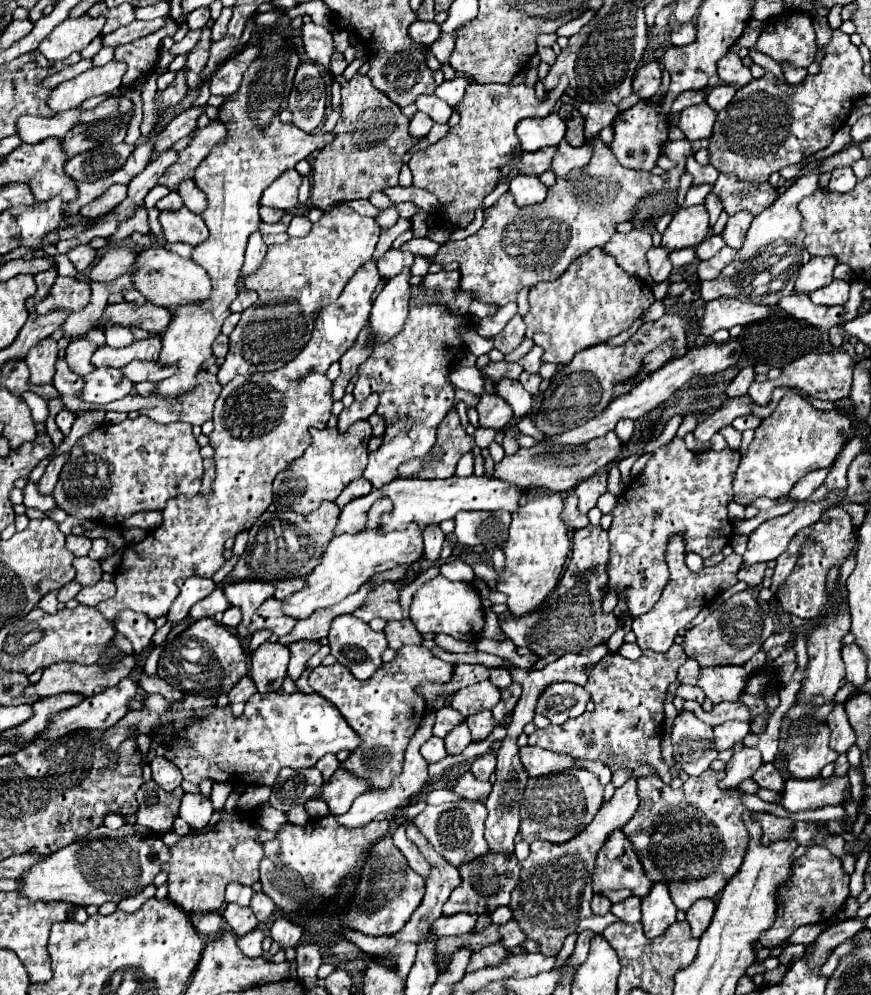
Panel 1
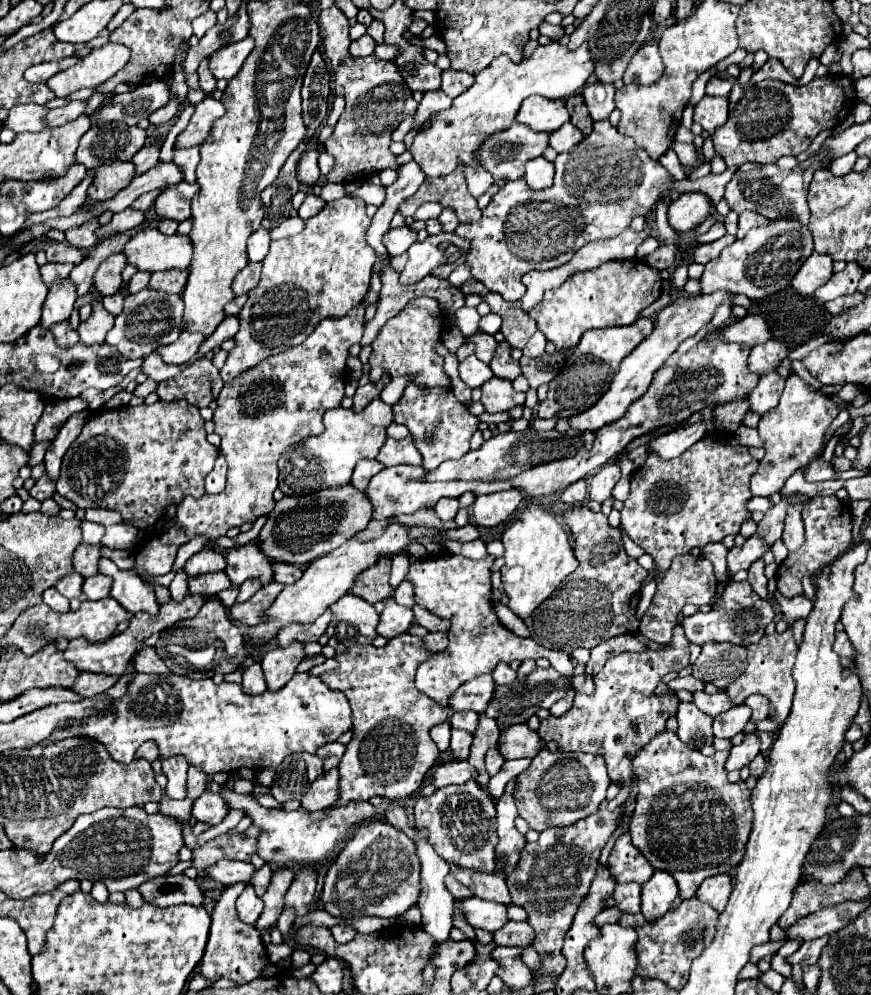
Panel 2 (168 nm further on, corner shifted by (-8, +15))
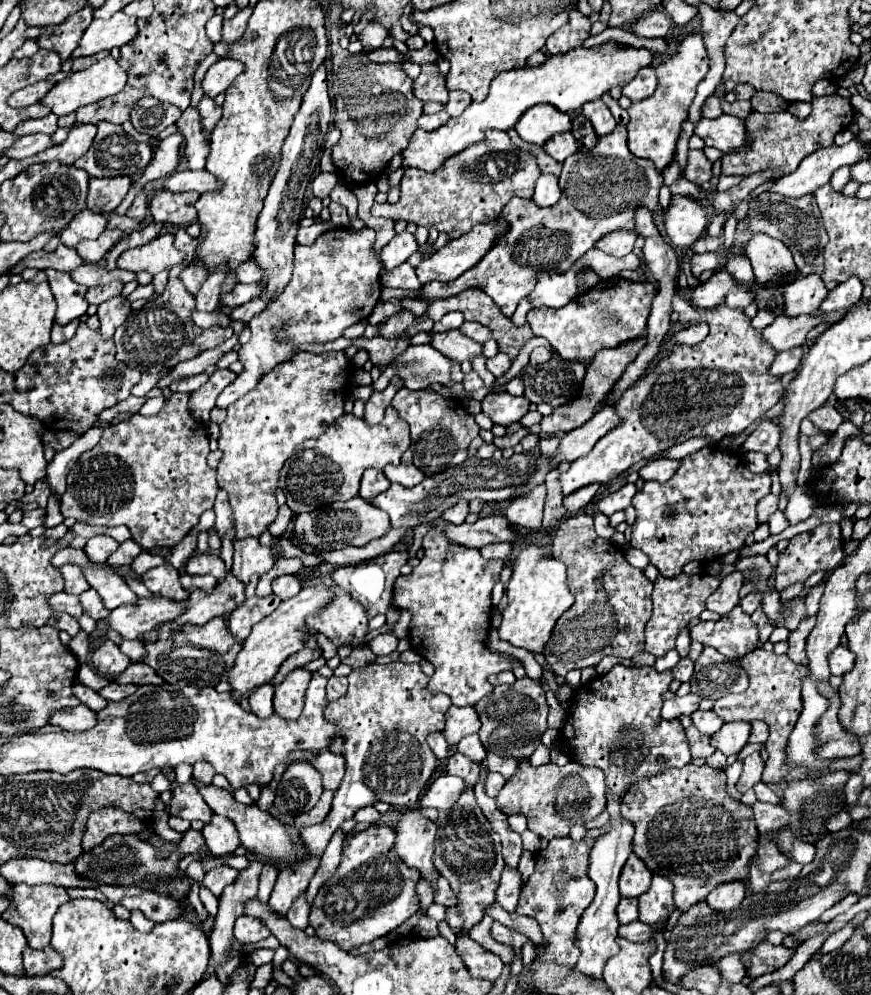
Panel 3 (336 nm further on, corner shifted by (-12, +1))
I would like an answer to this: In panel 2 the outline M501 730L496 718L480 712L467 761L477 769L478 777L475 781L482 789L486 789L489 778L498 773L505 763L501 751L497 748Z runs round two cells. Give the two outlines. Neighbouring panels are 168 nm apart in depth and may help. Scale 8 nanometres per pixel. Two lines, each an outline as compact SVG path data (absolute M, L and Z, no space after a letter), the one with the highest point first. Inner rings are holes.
M480 712L478 725L471 743L468 763L478 771L478 782L482 789L486 789L491 775L488 775L485 768L485 753L489 747L497 746L502 727L498 726L496 718L488 717L487 713Z
M497 746L489 747L488 751L485 753L485 768L488 775L494 776L495 773L500 771L504 763L505 760L499 748L497 748Z

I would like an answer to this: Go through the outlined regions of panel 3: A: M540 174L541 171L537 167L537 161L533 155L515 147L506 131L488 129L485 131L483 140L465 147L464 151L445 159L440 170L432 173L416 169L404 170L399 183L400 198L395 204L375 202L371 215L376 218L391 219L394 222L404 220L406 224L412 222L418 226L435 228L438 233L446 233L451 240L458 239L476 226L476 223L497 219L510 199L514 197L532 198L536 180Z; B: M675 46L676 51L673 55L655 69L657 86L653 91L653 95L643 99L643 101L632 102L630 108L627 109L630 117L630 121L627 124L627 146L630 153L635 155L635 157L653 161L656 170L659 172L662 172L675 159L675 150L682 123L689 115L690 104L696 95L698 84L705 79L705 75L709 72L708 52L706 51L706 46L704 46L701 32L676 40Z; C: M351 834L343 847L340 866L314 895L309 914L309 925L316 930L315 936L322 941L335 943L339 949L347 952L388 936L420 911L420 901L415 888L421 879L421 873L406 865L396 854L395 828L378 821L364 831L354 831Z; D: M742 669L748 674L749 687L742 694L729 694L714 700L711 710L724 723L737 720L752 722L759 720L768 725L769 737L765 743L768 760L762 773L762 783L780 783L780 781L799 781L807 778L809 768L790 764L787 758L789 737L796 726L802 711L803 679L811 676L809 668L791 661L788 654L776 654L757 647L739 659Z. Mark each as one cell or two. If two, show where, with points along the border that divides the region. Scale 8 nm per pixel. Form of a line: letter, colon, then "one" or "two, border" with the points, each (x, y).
A: one
B: one
C: one
D: one

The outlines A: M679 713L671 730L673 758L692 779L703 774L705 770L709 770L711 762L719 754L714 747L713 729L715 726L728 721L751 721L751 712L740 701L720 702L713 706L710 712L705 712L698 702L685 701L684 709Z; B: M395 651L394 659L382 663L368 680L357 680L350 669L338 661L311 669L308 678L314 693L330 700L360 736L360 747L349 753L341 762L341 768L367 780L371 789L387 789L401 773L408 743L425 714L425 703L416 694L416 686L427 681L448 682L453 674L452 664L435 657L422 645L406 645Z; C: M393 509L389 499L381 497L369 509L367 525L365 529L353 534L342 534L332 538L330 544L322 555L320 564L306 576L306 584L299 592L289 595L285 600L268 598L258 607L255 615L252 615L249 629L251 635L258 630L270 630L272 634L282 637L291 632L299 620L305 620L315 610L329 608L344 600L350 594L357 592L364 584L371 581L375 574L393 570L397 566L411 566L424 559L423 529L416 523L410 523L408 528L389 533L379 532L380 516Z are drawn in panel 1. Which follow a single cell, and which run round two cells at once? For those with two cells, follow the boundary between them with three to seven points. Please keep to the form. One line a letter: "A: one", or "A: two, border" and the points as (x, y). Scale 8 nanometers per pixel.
A: two, border (684, 709), (691, 711), (712, 729)
B: one
C: two, border (282, 601), (282, 612), (297, 620)

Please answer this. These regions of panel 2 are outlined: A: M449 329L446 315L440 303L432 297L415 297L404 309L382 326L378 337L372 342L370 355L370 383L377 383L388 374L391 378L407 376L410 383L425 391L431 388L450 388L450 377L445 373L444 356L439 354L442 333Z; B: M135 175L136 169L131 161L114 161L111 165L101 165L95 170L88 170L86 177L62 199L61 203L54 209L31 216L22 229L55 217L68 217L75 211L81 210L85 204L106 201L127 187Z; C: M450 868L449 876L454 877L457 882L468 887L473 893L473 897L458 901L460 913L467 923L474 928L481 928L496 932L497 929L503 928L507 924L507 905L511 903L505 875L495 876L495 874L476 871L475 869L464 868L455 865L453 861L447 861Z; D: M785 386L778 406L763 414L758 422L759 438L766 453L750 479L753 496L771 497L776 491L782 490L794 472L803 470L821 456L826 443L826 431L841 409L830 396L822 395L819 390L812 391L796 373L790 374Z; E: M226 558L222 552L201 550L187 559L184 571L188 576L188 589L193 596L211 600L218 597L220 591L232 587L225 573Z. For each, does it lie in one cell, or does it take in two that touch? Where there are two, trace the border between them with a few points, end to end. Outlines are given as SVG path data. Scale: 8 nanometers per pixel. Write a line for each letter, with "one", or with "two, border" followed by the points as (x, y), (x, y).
A: one
B: two, border (95, 170), (93, 181), (86, 192), (88, 202)
C: two, border (473, 896), (475, 895), (487, 900), (496, 900), (506, 905)
D: one
E: two, border (224, 571), (208, 572), (188, 578)

